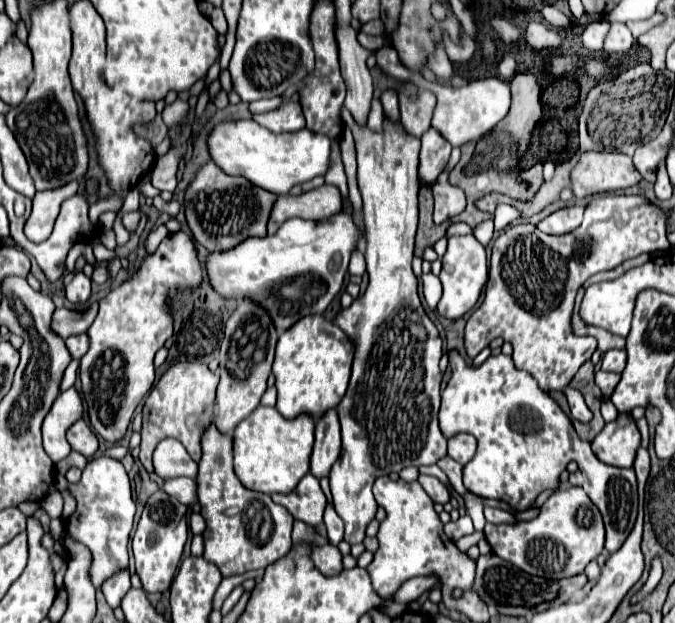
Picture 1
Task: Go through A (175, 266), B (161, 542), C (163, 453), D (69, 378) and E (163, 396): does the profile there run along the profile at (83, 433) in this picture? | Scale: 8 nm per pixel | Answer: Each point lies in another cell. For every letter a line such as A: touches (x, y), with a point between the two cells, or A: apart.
A: touches (91, 426)
B: apart
C: apart
D: apart
E: apart

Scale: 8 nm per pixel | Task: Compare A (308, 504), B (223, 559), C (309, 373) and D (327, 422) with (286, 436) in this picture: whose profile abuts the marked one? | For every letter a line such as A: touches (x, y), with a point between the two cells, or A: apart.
A: touches (293, 488)
B: touches (238, 477)
C: touches (295, 416)
D: touches (312, 447)

